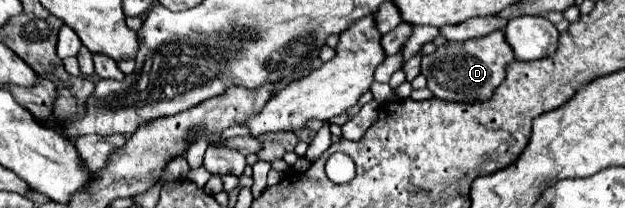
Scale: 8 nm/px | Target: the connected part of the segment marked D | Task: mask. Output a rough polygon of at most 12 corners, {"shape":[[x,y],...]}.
{"shape":[[504,31],[422,57],[440,101],[480,103],[516,61]]}

